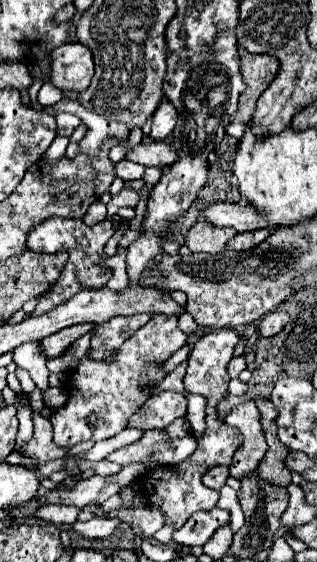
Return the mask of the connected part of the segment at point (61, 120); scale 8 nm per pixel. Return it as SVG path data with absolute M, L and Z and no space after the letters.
M57 116L57 136L71 136L73 130L81 124L77 116Z

